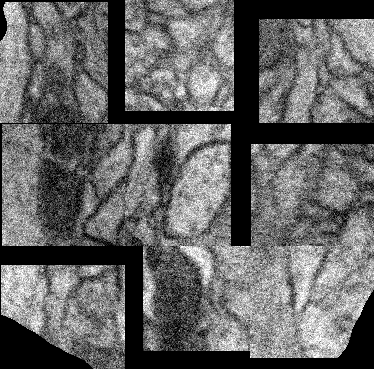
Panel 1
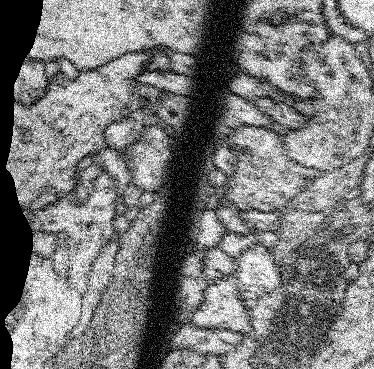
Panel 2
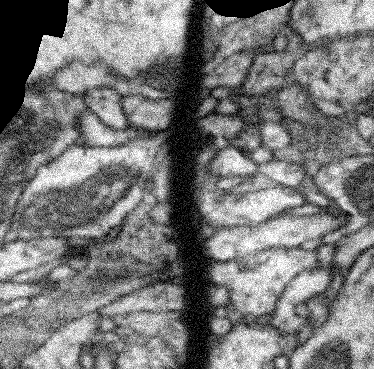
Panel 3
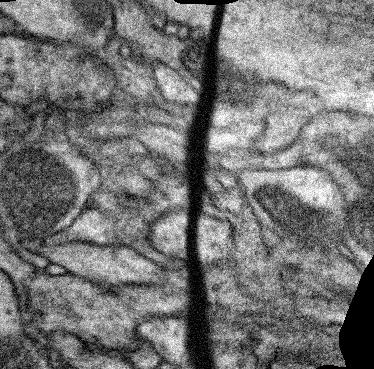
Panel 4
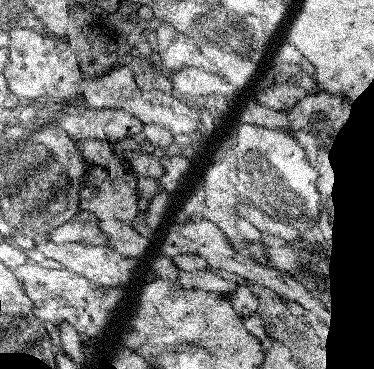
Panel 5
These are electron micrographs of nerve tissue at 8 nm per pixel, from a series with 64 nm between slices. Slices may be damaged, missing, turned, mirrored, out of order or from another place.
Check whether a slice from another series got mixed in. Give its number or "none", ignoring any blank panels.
none

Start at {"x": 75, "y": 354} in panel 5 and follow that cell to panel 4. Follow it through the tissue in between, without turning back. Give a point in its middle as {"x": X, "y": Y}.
{"x": 70, "y": 348}

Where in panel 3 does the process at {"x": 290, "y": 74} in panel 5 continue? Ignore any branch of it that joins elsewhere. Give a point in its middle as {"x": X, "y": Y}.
{"x": 104, "y": 105}

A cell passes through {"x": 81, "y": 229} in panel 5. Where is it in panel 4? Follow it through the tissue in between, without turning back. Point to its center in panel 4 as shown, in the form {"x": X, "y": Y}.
{"x": 90, "y": 224}

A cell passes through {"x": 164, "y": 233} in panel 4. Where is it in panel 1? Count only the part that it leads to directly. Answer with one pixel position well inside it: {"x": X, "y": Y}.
{"x": 201, "y": 185}

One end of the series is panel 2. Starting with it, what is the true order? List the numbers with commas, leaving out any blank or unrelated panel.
2, 1, 3, 4, 5

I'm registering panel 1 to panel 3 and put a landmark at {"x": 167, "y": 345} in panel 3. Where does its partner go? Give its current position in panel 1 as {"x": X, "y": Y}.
{"x": 363, "y": 269}

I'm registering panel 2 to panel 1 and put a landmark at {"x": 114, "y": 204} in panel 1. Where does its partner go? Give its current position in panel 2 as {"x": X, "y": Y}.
{"x": 227, "y": 293}

